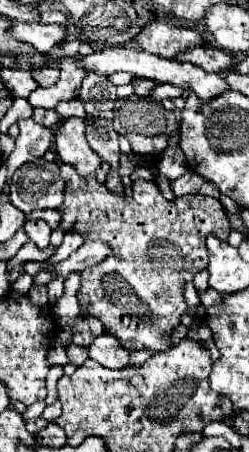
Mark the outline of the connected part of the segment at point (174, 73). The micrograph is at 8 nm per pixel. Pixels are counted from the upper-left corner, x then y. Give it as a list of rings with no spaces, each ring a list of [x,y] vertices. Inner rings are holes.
[[[119,46],[119,48],[111,48],[111,50],[105,50],[105,52],[95,52],[91,56],[85,56],[81,58],[83,66],[87,70],[93,70],[97,72],[99,76],[107,76],[107,74],[113,74],[113,72],[129,72],[131,76],[145,76],[145,78],[153,78],[157,80],[159,84],[173,84],[173,86],[179,86],[183,90],[191,90],[195,92],[203,102],[211,100],[213,96],[219,96],[223,94],[225,90],[229,90],[229,86],[225,84],[225,80],[219,76],[219,74],[211,74],[211,72],[203,72],[203,68],[199,66],[193,66],[193,64],[179,64],[175,60],[167,60],[167,58],[159,58],[155,54],[149,54],[145,50],[135,50],[135,46]]]

